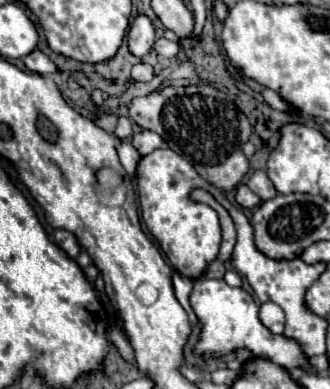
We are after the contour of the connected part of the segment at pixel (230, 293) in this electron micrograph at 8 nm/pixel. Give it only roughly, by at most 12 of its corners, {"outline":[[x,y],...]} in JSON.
{"outline":[[223,279],[193,285],[199,353],[245,347],[311,373],[301,343],[273,335],[245,289]]}

